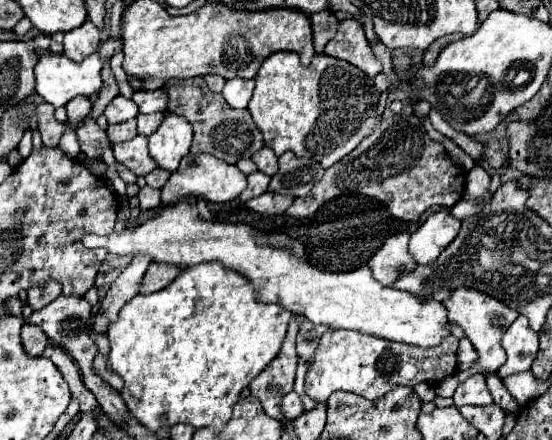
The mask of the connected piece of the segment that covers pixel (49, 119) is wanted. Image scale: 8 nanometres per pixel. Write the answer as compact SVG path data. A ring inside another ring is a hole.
M49 103L37 105L37 113L39 113L37 129L39 129L39 133L41 133L41 139L43 139L43 145L45 145L45 147L57 147L59 137L63 135L65 129L77 129L77 125L59 123L59 121L53 117L53 111L55 111L55 107L51 107Z

